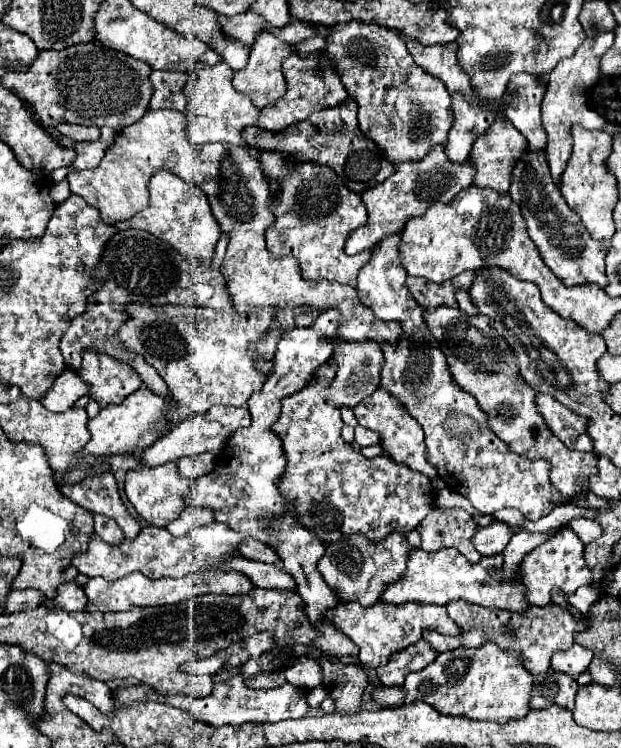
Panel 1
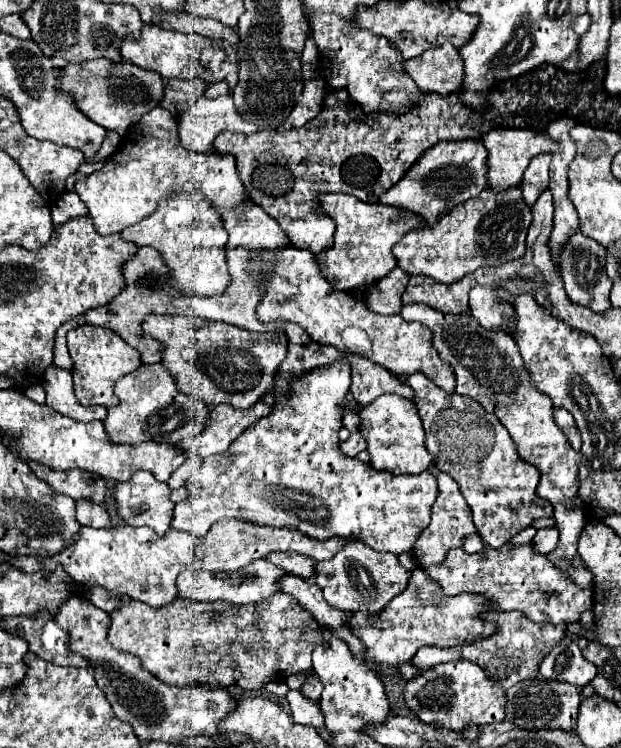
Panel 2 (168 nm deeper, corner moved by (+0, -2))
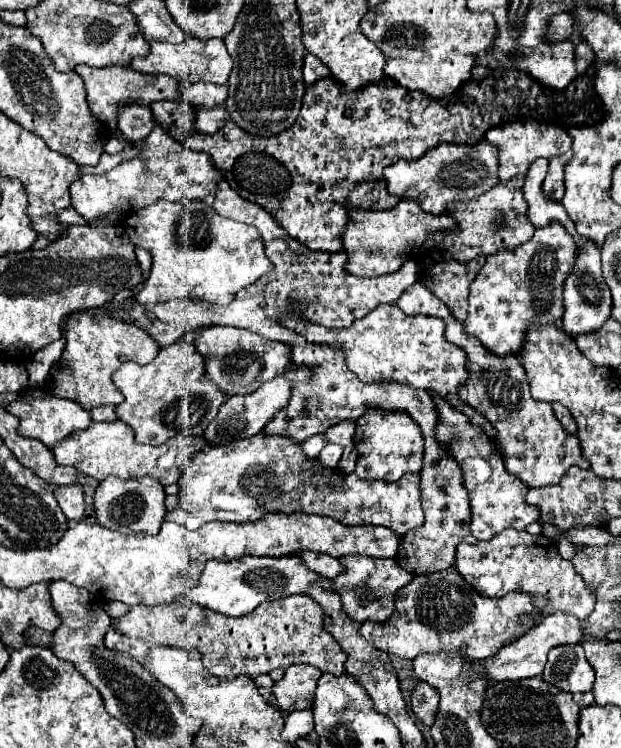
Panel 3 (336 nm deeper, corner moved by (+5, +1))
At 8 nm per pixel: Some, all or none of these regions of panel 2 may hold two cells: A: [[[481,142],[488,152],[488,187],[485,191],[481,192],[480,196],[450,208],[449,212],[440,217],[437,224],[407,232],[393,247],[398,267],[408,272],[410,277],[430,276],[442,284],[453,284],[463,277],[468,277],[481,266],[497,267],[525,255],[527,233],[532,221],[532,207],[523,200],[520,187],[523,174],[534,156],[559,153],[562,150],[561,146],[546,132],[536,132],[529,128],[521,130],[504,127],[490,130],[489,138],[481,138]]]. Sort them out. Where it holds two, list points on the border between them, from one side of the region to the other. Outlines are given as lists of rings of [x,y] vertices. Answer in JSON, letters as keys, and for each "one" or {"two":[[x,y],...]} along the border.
{"A":{"two":[[519,186],[514,185],[503,191],[494,191],[488,187]]}}

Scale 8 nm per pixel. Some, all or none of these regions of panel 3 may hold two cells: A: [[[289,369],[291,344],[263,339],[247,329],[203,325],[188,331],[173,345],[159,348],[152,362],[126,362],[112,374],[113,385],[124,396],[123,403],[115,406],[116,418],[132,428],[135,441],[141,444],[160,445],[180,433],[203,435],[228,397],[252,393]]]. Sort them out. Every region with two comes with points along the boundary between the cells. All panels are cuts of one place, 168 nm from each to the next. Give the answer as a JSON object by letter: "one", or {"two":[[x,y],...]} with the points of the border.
{"A":{"two":[[195,330],[194,347],[204,361],[204,378],[210,380],[226,398]]}}

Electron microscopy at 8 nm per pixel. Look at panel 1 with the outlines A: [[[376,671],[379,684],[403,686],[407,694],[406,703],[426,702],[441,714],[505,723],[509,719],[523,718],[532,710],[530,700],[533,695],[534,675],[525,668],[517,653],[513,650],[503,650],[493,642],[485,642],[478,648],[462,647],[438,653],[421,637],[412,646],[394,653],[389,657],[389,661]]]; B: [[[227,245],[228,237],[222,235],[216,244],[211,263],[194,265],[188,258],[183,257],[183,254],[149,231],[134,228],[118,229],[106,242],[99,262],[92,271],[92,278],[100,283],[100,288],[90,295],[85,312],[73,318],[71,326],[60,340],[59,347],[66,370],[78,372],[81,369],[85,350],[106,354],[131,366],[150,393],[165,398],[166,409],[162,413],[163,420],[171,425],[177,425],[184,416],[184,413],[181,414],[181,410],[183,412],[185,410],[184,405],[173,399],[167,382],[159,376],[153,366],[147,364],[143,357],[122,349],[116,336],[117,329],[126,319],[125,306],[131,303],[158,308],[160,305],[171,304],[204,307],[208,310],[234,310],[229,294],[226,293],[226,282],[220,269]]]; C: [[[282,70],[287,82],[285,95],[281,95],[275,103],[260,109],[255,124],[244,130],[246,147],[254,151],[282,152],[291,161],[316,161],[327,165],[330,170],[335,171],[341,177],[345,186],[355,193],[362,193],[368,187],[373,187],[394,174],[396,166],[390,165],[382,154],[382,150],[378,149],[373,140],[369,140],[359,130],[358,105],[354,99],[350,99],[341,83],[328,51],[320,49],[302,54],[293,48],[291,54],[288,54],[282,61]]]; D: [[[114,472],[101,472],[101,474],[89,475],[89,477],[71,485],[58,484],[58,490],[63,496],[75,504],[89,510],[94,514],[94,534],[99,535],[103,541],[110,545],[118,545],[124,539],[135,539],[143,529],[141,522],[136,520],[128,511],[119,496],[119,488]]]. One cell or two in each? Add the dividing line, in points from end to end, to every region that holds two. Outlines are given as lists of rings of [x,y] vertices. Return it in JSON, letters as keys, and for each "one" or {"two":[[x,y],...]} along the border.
{"A":{"two":[[438,653],[432,661],[420,670],[410,673],[404,679],[402,685]]},"B":"one","C":{"two":[[349,98],[345,103],[316,110],[304,119],[282,130],[275,131],[254,126]]},"D":{"two":[[94,514],[99,513],[110,517],[119,526],[125,538]]}}

